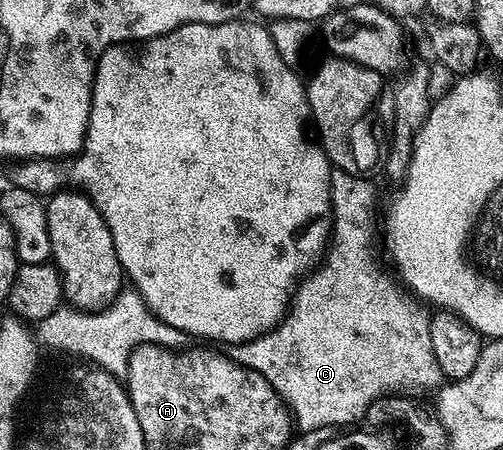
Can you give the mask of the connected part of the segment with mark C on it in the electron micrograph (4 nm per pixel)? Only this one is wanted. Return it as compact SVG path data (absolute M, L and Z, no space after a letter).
M330 168L329 204L331 206L331 236L327 241L327 248L323 253L323 260L325 259L325 262L317 270L314 268L296 286L289 303L289 308L286 309L284 317L282 317L281 321L273 329L268 329L267 332L255 339L243 341L240 345L234 345L231 349L233 360L237 361L240 365L245 365L248 369L259 371L259 375L263 375L267 379L267 383L281 397L285 408L291 414L292 420L295 422L298 430L329 429L332 425L349 425L345 427L356 426L362 420L368 409L368 405L373 400L386 394L388 391L398 390L395 388L399 385L418 385L421 389L431 388L430 390L432 390L434 387L440 386L443 381L441 368L435 359L435 351L431 347L430 314L428 312L425 314L421 309L413 310L409 306L408 301L389 282L380 281L373 274L372 267L369 266L369 243L373 239L373 208L377 205L377 193L373 190L373 185L368 181L369 179L368 176L360 173L348 173L342 169Z

